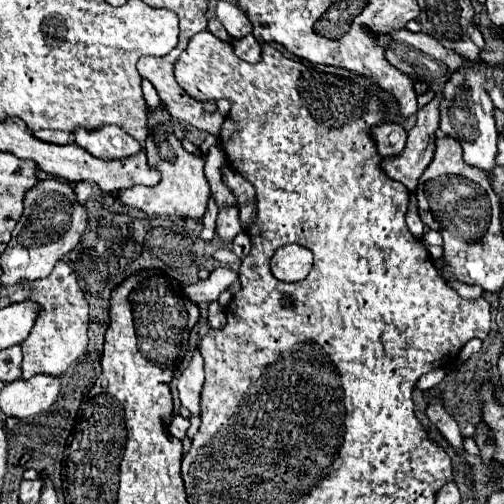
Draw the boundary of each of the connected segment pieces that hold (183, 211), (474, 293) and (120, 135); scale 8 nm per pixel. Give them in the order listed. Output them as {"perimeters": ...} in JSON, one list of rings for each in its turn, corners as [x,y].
{"perimeters":[[[[162,104],[158,110],[148,112],[148,118],[150,118],[150,136],[144,142],[146,154],[148,154],[148,166],[158,170],[162,178],[156,186],[132,186],[128,190],[122,190],[118,194],[120,200],[128,206],[140,208],[148,216],[160,214],[160,216],[202,220],[208,210],[208,200],[210,200],[210,186],[204,174],[204,160],[198,154],[190,154],[182,148],[180,140],[172,134],[170,116],[162,108]]],[[[448,280],[450,282],[450,286],[462,296],[462,298],[478,298],[484,290],[480,288],[480,286],[468,286],[468,284],[464,284],[464,282],[460,282],[460,280]]],[[[104,124],[102,128],[76,128],[72,132],[72,140],[92,152],[94,156],[100,158],[122,158],[122,156],[132,156],[136,154],[142,144],[128,136],[124,130],[118,126],[108,126]]]]}

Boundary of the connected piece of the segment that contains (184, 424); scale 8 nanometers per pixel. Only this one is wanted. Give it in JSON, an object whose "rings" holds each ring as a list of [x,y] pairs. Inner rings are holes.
{"rings":[[[176,414],[176,416],[172,418],[170,426],[168,426],[168,432],[170,432],[172,436],[176,436],[178,440],[184,440],[188,428],[190,428],[190,420],[188,420],[188,418],[182,418],[182,416]]]}

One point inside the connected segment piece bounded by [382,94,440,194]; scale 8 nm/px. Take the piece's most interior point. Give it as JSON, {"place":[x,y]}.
{"place":[407,167]}

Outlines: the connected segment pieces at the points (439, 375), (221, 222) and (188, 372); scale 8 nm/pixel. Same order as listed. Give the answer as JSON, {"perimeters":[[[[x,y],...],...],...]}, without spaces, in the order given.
{"perimeters":[[[[436,370],[436,372],[428,372],[428,374],[424,374],[418,382],[416,382],[416,388],[418,390],[422,390],[422,392],[426,392],[426,390],[430,390],[430,388],[434,388],[442,378],[444,378],[444,370]]],[[[222,208],[218,212],[216,232],[224,242],[232,242],[242,232],[242,224],[240,224],[240,218],[238,218],[238,208]]],[[[196,352],[190,366],[182,372],[178,380],[178,394],[184,408],[192,414],[200,414],[200,390],[204,384],[204,370],[202,370],[202,356]]]]}

